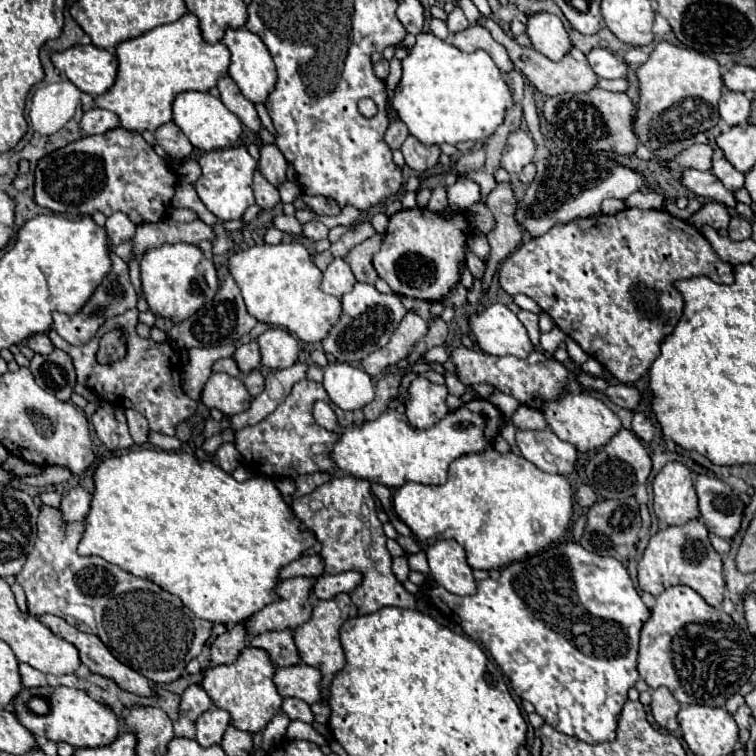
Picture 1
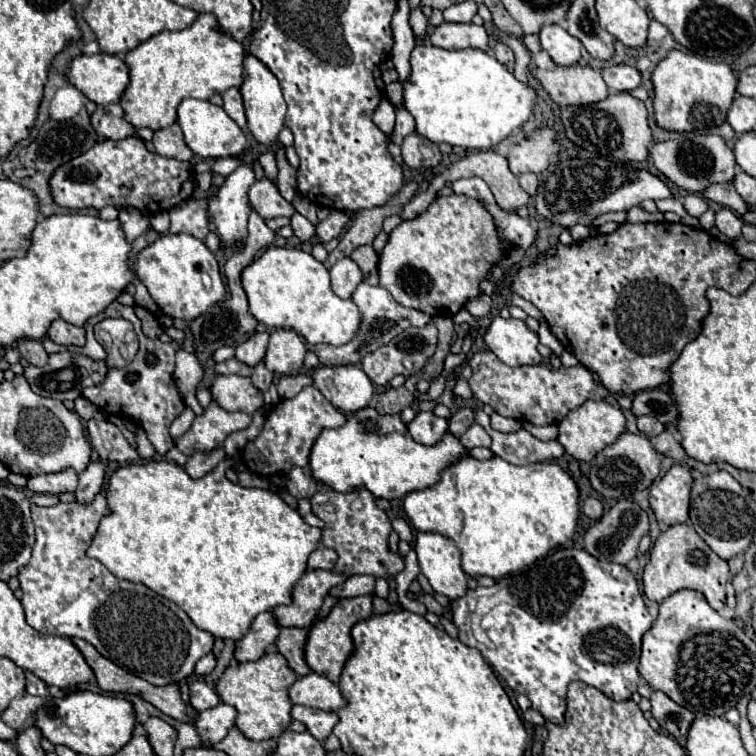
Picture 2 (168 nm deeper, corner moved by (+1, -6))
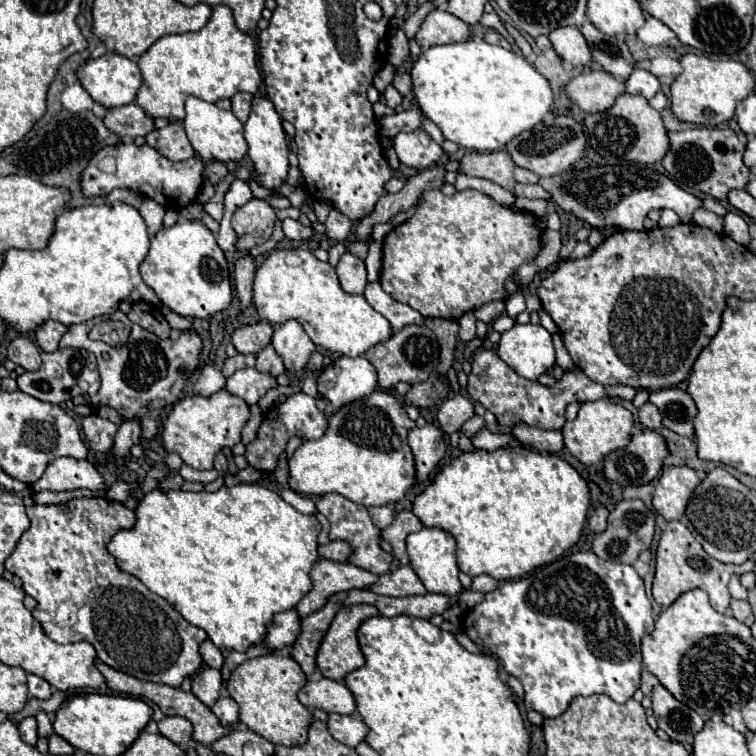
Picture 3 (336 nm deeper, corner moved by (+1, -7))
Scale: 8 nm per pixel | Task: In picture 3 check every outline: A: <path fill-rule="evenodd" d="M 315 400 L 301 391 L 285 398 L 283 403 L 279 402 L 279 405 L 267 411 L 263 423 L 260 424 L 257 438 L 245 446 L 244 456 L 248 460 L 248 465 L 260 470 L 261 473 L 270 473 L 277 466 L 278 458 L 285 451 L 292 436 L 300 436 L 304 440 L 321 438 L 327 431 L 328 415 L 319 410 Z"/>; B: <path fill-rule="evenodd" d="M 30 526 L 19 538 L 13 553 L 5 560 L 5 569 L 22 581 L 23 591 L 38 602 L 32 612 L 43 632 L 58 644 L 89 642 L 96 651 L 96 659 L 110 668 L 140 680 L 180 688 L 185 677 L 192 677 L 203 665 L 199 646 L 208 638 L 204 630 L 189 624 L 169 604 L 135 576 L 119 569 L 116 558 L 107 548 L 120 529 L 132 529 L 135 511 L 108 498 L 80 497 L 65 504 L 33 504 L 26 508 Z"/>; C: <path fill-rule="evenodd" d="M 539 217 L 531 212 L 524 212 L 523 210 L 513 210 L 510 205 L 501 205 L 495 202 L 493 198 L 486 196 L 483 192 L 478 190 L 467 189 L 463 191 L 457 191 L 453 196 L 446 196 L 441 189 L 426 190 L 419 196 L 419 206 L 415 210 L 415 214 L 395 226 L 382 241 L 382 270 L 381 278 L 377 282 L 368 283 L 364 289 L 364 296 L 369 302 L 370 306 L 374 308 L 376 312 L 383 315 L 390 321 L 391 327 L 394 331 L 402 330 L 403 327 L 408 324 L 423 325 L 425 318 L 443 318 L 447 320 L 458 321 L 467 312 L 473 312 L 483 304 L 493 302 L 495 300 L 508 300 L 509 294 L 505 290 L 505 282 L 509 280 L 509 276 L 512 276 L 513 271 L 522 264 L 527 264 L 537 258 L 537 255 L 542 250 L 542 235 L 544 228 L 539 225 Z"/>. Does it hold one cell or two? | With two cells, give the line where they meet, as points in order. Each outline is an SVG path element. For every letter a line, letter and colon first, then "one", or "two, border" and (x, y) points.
A: one
B: one
C: two, border (378, 280), (388, 293), (398, 301), (410, 305), (423, 319)

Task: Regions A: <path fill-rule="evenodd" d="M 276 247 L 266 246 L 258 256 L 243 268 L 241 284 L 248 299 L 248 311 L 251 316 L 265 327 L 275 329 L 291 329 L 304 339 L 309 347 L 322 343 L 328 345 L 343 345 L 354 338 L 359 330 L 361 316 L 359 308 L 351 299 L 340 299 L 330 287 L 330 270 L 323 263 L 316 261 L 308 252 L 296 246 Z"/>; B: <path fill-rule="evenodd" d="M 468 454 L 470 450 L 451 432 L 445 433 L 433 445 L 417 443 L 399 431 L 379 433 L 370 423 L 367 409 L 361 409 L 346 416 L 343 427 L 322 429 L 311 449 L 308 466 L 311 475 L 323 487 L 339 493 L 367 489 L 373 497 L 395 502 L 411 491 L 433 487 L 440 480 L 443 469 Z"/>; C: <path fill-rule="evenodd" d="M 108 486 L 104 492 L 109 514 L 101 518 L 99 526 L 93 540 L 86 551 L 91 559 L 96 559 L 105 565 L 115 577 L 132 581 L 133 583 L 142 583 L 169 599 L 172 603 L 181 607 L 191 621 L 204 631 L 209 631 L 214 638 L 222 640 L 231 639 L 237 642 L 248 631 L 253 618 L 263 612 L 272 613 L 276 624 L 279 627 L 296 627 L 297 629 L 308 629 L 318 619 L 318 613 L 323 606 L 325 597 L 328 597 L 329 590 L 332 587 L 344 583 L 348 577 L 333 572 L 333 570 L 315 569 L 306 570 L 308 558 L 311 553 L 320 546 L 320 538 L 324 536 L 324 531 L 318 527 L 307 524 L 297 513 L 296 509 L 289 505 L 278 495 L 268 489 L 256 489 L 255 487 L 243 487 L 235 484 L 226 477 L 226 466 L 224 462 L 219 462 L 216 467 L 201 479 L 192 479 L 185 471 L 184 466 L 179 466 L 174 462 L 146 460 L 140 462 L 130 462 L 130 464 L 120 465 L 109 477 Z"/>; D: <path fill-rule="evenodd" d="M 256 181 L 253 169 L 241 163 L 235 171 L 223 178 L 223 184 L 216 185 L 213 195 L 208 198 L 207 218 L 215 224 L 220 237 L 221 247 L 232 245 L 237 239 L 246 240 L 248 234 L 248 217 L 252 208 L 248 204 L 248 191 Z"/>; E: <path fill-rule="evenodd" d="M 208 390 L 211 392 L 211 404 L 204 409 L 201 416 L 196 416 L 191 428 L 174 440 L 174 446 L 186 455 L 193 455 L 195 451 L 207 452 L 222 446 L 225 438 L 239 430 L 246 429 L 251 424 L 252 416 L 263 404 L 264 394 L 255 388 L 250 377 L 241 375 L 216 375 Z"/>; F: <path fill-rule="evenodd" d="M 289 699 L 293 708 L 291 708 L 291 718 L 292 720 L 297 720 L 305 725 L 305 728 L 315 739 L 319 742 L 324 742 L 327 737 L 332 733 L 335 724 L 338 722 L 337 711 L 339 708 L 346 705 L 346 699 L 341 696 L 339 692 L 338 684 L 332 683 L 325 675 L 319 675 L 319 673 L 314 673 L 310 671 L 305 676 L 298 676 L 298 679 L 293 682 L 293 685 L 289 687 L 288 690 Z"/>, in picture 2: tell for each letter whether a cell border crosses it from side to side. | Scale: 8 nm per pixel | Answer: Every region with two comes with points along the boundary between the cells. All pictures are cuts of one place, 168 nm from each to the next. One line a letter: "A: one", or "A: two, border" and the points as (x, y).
A: one
B: one
C: two, border (306, 570), (290, 588), (291, 600), (287, 604), (277, 605), (270, 612)
D: one
E: two, border (212, 401), (214, 400), (226, 410), (241, 410), (251, 416)
F: two, border (293, 704), (303, 704), (313, 708), (336, 712)

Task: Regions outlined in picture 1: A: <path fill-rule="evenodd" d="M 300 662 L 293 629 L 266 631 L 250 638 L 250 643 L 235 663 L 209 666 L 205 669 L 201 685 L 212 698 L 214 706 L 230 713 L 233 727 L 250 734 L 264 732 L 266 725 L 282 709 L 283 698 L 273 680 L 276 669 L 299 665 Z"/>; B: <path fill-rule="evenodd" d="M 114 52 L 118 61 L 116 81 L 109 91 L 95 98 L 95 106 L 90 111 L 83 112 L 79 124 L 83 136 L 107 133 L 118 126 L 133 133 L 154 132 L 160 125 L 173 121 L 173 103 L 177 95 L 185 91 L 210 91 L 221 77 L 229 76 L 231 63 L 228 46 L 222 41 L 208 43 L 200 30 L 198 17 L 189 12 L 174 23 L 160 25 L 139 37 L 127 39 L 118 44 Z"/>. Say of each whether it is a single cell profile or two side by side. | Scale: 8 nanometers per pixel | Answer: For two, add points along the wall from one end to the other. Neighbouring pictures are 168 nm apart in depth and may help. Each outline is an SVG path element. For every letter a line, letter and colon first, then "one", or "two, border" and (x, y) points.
A: two, border (249, 643), (251, 646), (262, 648), (277, 667)
B: two, border (95, 106), (97, 105), (113, 112), (117, 116), (120, 125)

